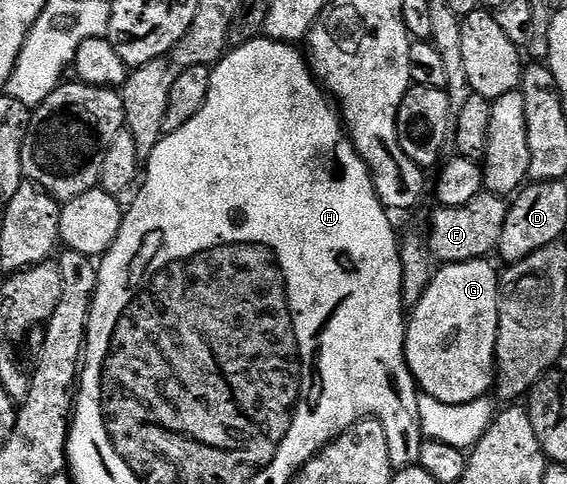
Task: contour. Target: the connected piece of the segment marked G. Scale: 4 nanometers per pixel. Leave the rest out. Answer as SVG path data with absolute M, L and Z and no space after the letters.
M490 260L443 265L407 321L407 366L422 392L446 405L487 397L495 379L499 279Z

